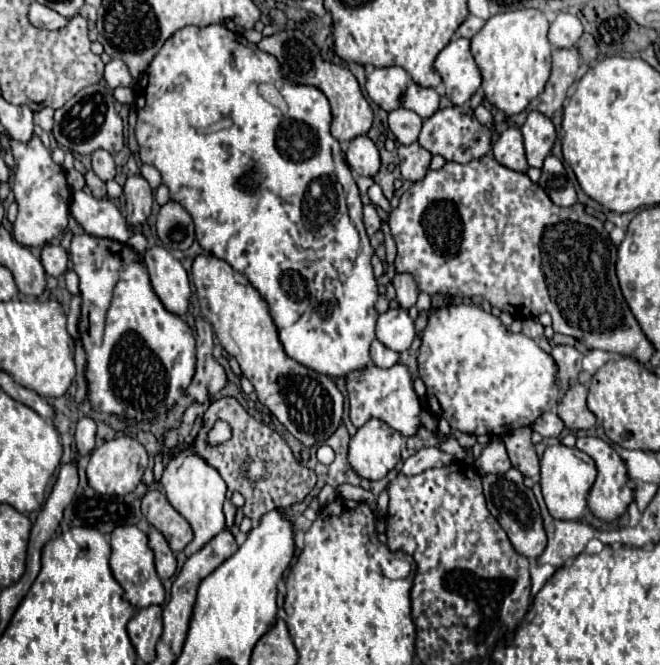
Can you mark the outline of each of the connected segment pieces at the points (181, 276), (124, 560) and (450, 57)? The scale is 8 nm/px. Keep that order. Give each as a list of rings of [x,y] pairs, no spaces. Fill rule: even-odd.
[[[162,246],[146,250],[144,264],[160,302],[174,314],[184,314],[190,300],[190,280],[184,266]]]
[[[118,526],[112,532],[112,556],[110,556],[110,568],[118,584],[124,588],[124,598],[132,606],[152,606],[164,602],[164,586],[156,574],[154,568],[154,552],[148,546],[148,534],[142,532],[138,526]]]
[[[452,40],[436,58],[434,68],[444,80],[446,96],[452,104],[462,106],[482,84],[482,74],[470,54],[470,40]]]

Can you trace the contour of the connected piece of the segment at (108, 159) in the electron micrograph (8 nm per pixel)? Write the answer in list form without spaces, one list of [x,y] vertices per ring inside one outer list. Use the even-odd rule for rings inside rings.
[[[96,150],[92,154],[92,170],[96,172],[96,176],[104,182],[112,180],[116,176],[116,164],[114,164],[114,158],[110,152],[106,150]]]

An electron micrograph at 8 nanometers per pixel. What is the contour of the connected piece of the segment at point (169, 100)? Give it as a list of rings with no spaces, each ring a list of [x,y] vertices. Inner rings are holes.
[[[212,24],[212,26],[204,26],[204,28],[186,26],[186,28],[178,30],[172,38],[166,40],[162,50],[150,62],[144,78],[140,78],[140,82],[138,82],[136,106],[138,106],[138,122],[134,128],[134,136],[140,144],[140,160],[144,164],[156,166],[156,170],[162,174],[162,182],[170,190],[170,198],[174,202],[182,204],[186,208],[186,212],[194,218],[196,240],[200,242],[202,250],[228,262],[234,270],[244,272],[248,276],[250,284],[262,294],[262,298],[270,306],[270,314],[278,326],[278,336],[280,336],[280,342],[282,342],[286,354],[290,358],[294,358],[296,362],[300,362],[302,366],[316,370],[320,374],[332,376],[332,378],[346,376],[352,370],[360,370],[360,368],[368,366],[370,364],[368,348],[370,348],[370,342],[374,340],[374,326],[378,320],[378,312],[375,308],[376,300],[378,300],[378,286],[376,286],[376,278],[371,264],[375,250],[370,244],[364,226],[363,204],[360,194],[358,194],[358,186],[352,178],[340,142],[330,134],[330,128],[328,128],[332,116],[330,116],[330,106],[328,106],[326,96],[314,86],[296,86],[292,82],[284,80],[274,56],[262,52],[256,44],[248,42],[244,36],[230,32],[226,26]],[[260,84],[274,84],[278,88],[278,92],[284,96],[288,108],[282,112],[280,108],[266,102],[258,90]]]

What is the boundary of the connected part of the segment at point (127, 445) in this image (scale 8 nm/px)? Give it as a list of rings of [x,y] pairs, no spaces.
[[[118,436],[114,440],[104,442],[100,448],[92,450],[92,456],[86,468],[86,476],[88,476],[88,484],[96,492],[124,496],[124,494],[130,494],[140,484],[146,468],[148,468],[146,448],[132,436]]]

